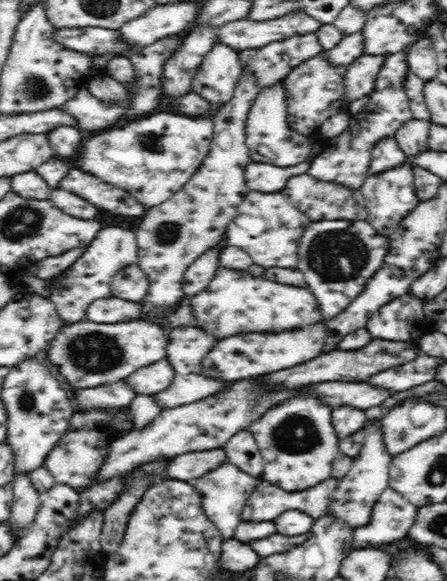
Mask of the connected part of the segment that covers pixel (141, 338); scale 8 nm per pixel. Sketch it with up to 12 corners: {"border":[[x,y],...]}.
{"border":[[145,318],[61,327],[47,362],[74,389],[124,380],[167,356]]}

